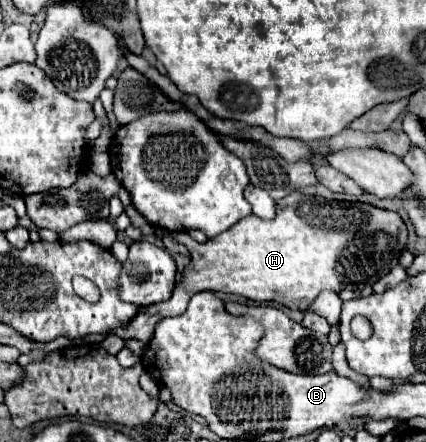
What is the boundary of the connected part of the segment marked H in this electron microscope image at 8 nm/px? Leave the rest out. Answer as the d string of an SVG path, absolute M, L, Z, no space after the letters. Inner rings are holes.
M296 191L278 201L276 217L270 221L256 215L244 217L204 245L188 233L170 233L170 237L180 241L192 257L184 281L168 301L140 309L128 327L114 331L122 339L152 339L154 325L164 317L182 315L190 297L198 291L234 293L258 303L276 301L292 311L306 311L324 289L336 293L342 289L364 289L398 263L408 243L408 229L394 211L368 203L308 197Z

